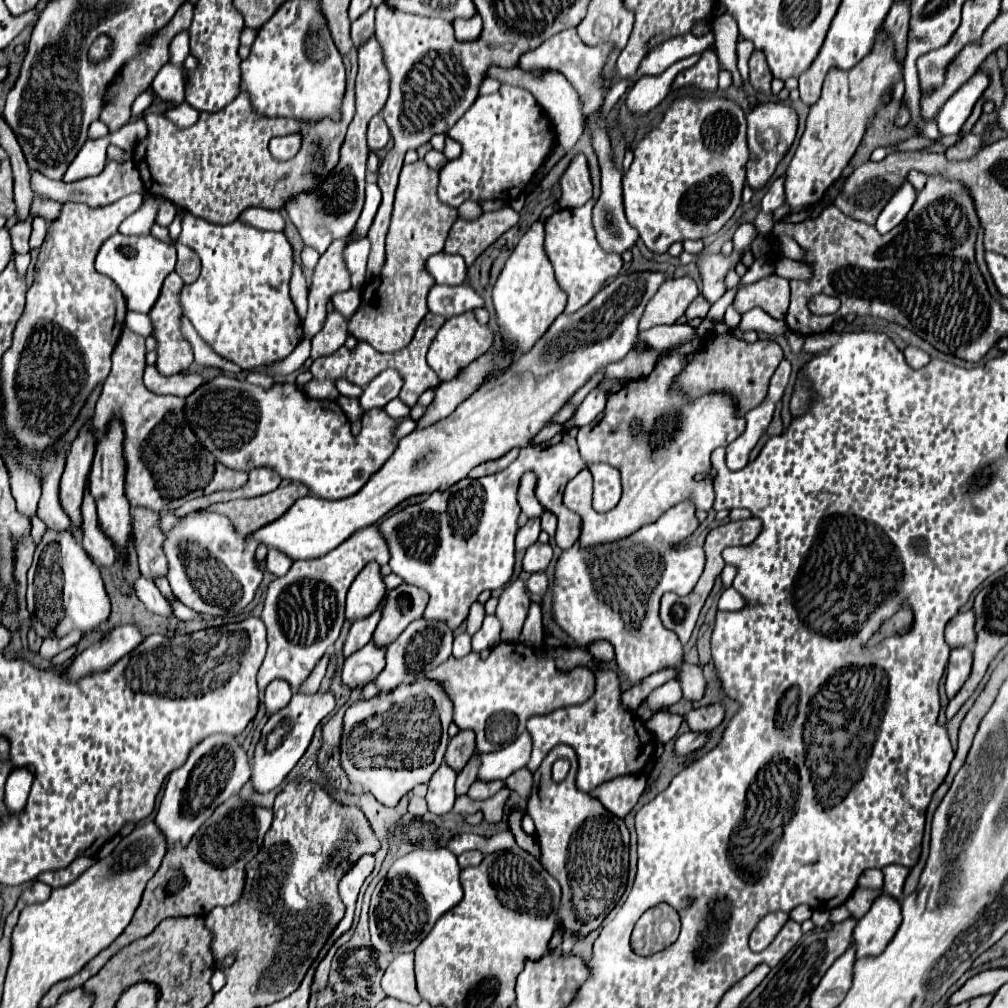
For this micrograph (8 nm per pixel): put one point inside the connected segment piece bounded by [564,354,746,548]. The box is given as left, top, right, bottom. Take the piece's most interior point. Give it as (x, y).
(657, 473)

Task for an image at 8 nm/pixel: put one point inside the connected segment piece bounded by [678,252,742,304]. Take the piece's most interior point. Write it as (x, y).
(713, 267)

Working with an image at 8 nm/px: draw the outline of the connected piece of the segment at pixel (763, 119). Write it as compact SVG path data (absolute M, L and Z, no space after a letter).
M764 102L758 104L746 118L748 118L748 148L750 148L750 160L746 164L746 180L752 186L752 190L758 190L770 180L778 162L792 146L798 128L798 116L796 110L786 102Z

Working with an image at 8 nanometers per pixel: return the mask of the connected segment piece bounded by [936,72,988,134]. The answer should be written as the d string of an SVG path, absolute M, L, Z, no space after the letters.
M984 72L974 74L962 88L958 88L950 100L940 108L936 116L936 124L940 134L958 134L968 120L976 100L988 86L988 76Z

